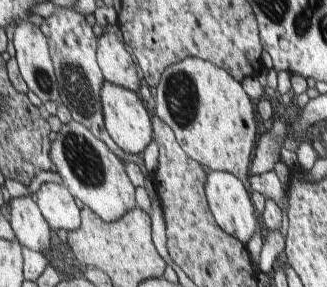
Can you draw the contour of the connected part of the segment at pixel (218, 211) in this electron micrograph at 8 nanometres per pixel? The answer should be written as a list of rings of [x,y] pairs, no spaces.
[[[211,169],[206,176],[208,176],[208,180],[206,180],[208,204],[210,204],[210,210],[216,218],[216,222],[223,227],[223,230],[226,230],[228,234],[232,234],[234,238],[238,238],[240,242],[244,242],[244,245],[252,240],[252,236],[258,230],[258,224],[261,226],[261,232],[264,233],[265,229],[260,216],[256,216],[257,209],[240,178],[230,172],[224,172],[224,170]]]

